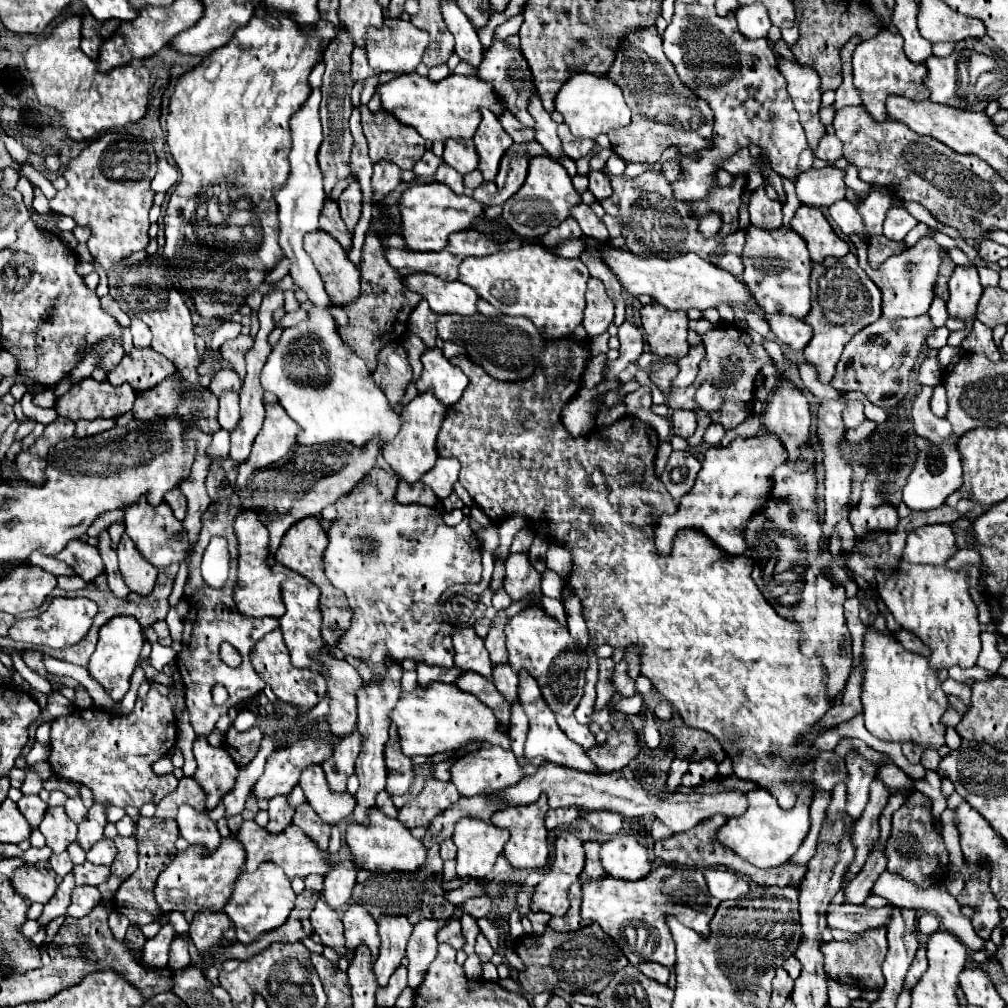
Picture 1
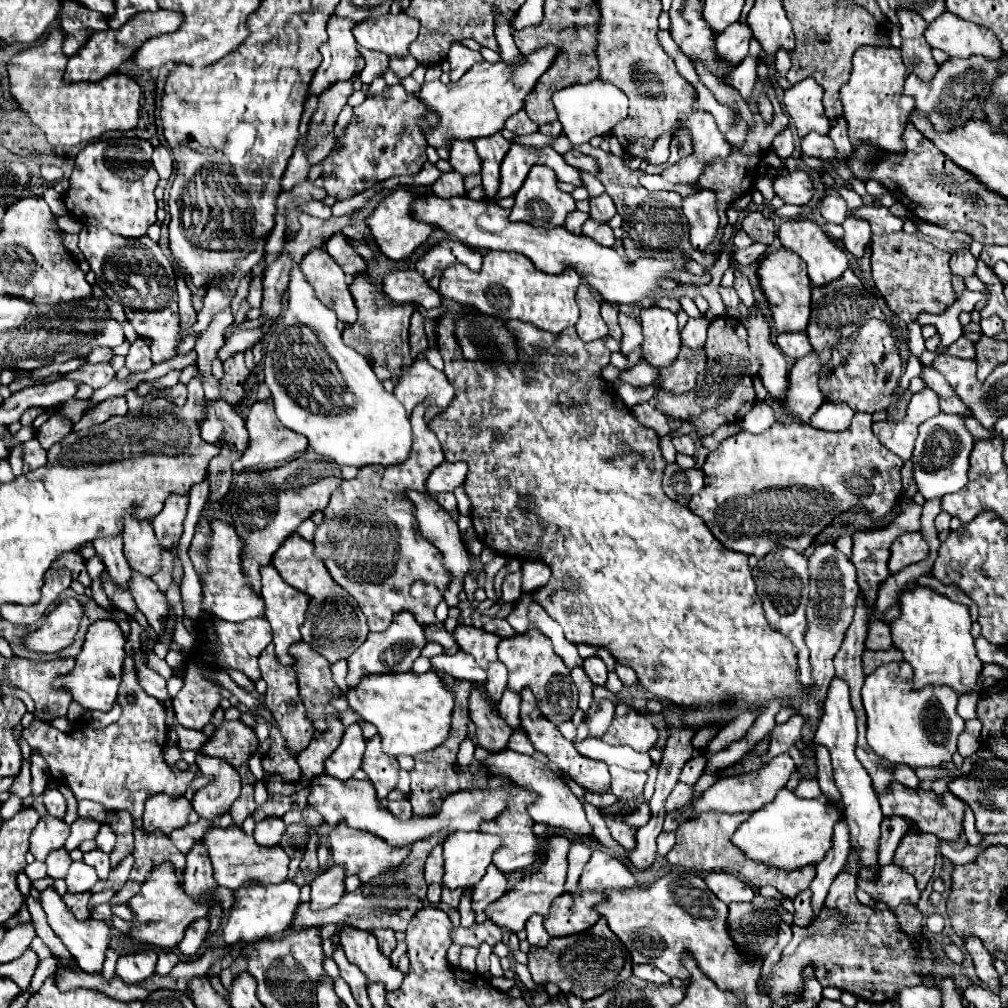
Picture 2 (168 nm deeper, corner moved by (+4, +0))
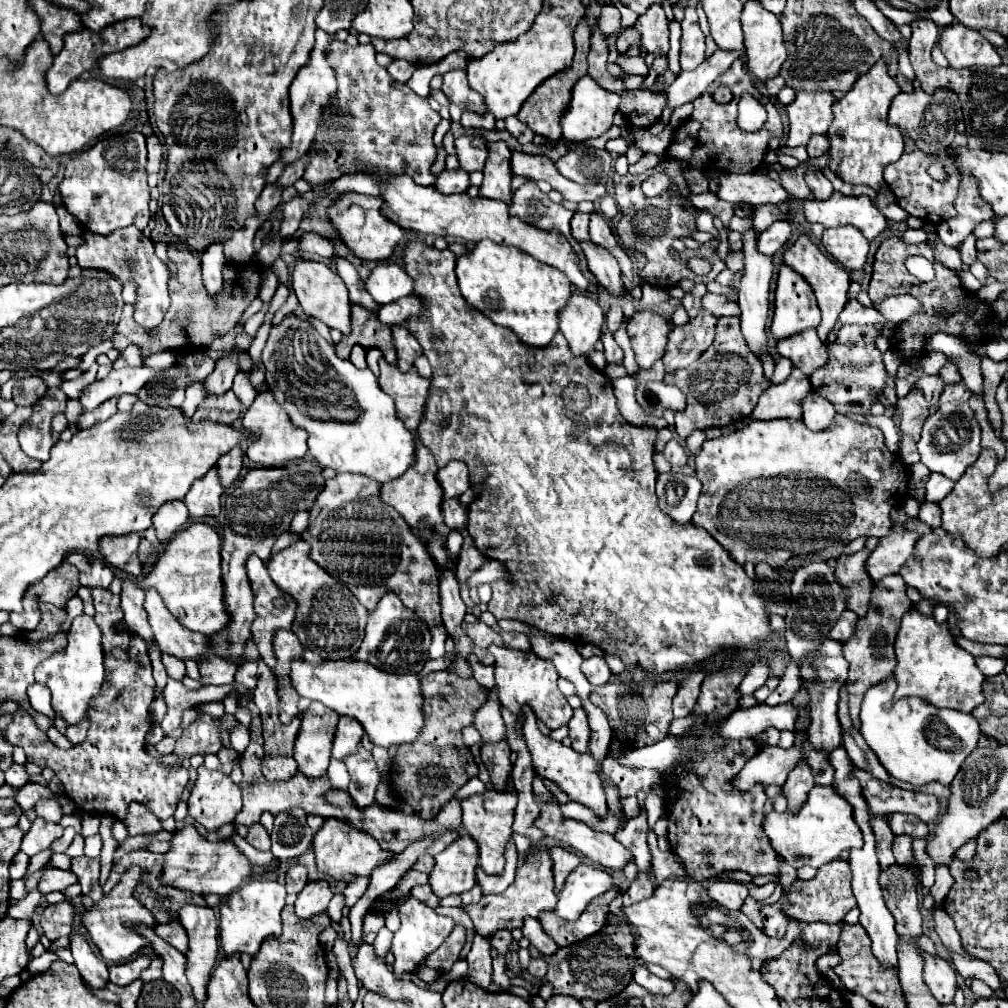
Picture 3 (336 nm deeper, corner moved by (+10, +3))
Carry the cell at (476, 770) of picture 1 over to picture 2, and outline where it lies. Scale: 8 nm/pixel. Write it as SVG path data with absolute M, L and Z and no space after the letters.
M504 749L504 751L498 751L498 753L490 753L486 763L484 763L484 771L488 777L510 777L516 785L524 787L524 789L530 789L530 791L536 791L538 793L538 799L534 801L534 805L530 807L530 817L536 821L536 823L546 823L550 827L560 827L560 829L568 829L576 835L592 835L592 827L590 823L586 821L586 815L584 815L584 807L582 803L578 801L578 797L568 789L568 785L558 779L558 775L554 771L550 771L548 765L536 761L534 757L530 755L520 755L520 753L514 753L510 749Z

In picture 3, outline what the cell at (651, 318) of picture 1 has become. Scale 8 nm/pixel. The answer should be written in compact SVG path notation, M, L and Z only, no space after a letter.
M636 312L626 324L626 332L640 368L650 368L664 356L670 332L668 320L664 316L654 312Z

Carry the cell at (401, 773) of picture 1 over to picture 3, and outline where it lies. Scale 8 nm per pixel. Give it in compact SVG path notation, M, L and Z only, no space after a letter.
M361 743L356 754L344 758L344 764L350 774L348 794L352 794L356 806L370 806L374 802L374 790L380 782L380 774L376 770L376 762Z

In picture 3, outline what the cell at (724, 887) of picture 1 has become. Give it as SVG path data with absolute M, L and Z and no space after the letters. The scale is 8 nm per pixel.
M712 880L708 884L708 894L718 906L726 910L740 910L748 896L748 886L736 880Z

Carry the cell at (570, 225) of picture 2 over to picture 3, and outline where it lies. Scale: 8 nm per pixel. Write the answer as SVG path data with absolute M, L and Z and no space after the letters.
M576 212L574 218L572 218L572 234L578 242L584 242L584 238L590 238L588 236L588 222L590 222L590 214L582 214L582 212Z

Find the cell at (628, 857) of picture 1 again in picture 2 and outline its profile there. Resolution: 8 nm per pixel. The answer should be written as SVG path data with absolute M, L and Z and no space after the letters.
M594 849L584 873L580 877L578 891L604 891L604 889L630 889L636 885L634 873L616 857L610 857L602 849Z

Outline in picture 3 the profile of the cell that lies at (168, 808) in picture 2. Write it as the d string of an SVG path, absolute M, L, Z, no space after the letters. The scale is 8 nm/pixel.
M132 802L132 806L128 806L124 826L128 828L128 836L154 834L154 832L162 830L160 820L144 804L138 804L138 802Z

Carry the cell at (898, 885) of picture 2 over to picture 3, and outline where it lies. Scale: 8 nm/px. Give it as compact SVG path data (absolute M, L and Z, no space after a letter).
M872 814L872 832L874 832L874 838L876 838L876 854L878 854L878 862L884 870L894 862L894 854L892 854L894 834L890 830L888 818L890 816Z

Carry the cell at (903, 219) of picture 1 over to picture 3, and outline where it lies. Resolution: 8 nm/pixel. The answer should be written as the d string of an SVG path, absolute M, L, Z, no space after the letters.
M834 192L832 198L820 200L806 200L804 202L804 216L810 224L818 222L824 228L832 226L856 226L868 240L876 238L886 228L886 218L870 198L866 196L844 196Z

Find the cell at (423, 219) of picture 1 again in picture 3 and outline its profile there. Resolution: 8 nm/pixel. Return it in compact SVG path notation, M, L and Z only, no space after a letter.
M344 192L328 208L328 220L336 228L340 240L354 252L354 256L358 256L362 260L386 260L394 252L400 238L404 236L404 230L400 226L396 226L394 222L390 222L388 218L382 216L380 204L382 204L382 200L376 196Z

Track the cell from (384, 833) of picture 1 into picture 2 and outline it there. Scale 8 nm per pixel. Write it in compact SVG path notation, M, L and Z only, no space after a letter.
M342 821L330 831L330 851L332 851L334 863L346 865L348 875L358 875L362 883L368 883L370 879L374 879L374 877L402 865L402 861L410 853L410 847L394 849L392 845L386 845L386 841L382 841L382 837L374 837L374 833L372 835L362 833L360 829L352 829Z

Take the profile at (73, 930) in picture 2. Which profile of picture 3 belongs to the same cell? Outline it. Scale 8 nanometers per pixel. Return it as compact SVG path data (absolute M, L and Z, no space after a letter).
M82 934L72 936L70 950L72 950L72 956L74 956L74 964L80 970L84 982L94 990L106 988L106 984L108 984L108 966L102 958L98 958L92 952L90 944L82 938Z

